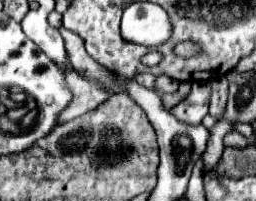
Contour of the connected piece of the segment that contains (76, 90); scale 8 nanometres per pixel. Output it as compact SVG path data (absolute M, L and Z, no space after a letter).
M73 71L67 73L67 87L71 91L71 101L67 105L67 109L63 109L57 117L57 125L63 125L91 109L95 109L99 103L103 103L109 93L101 91L99 87L91 87L91 83L87 83L85 79L79 79L79 75L75 75Z

